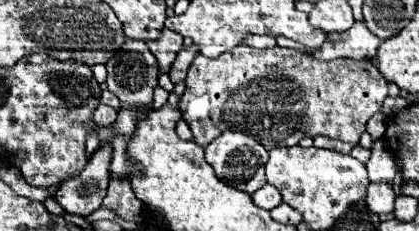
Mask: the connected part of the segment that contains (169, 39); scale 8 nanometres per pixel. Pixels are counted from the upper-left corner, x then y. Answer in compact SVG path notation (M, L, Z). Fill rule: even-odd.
M162 29L160 31L160 39L154 39L154 41L148 41L146 43L148 49L156 55L158 59L158 65L160 65L160 71L170 71L170 65L176 57L176 53L182 49L182 35L176 35L176 31L170 31L170 29Z

